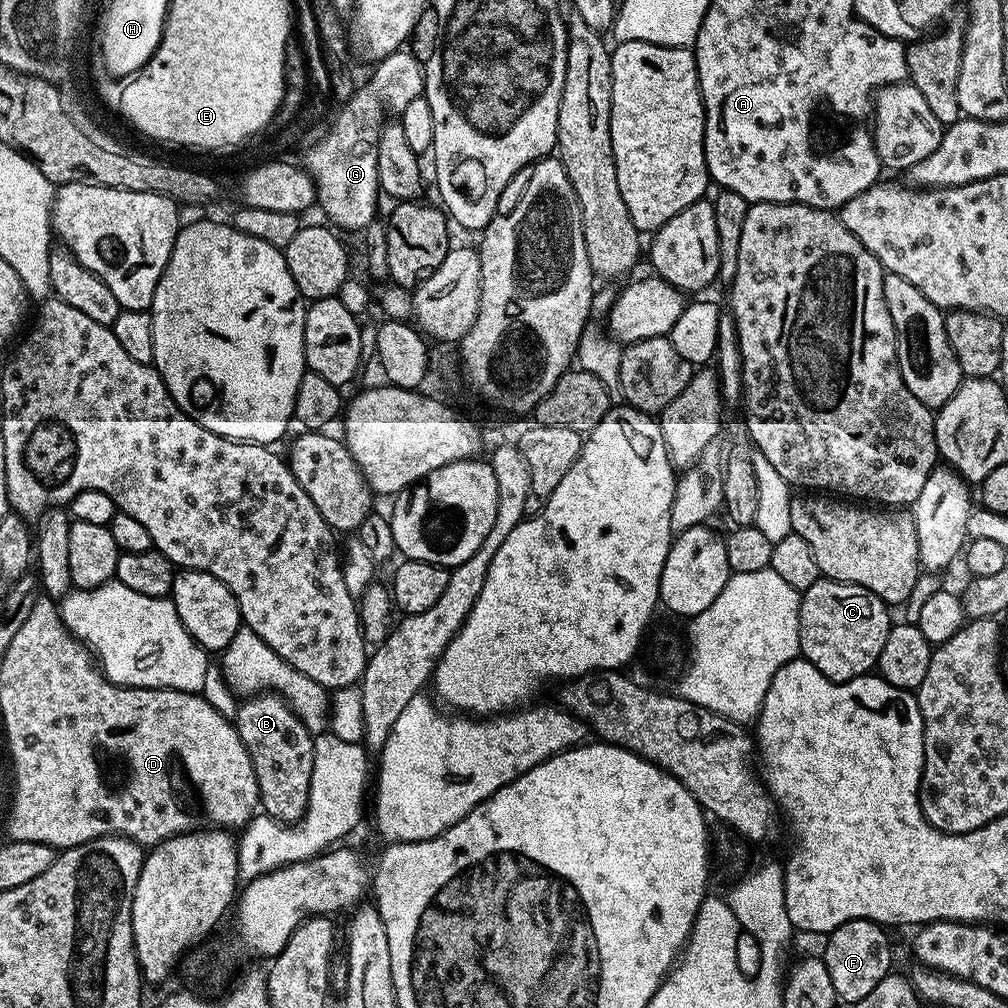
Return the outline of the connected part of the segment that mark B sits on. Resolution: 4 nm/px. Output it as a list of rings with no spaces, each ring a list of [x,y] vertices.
[[[274,691],[247,697],[234,715],[236,732],[242,738],[258,778],[260,808],[284,825],[295,825],[307,810],[311,770],[314,767],[314,740],[291,703]]]

